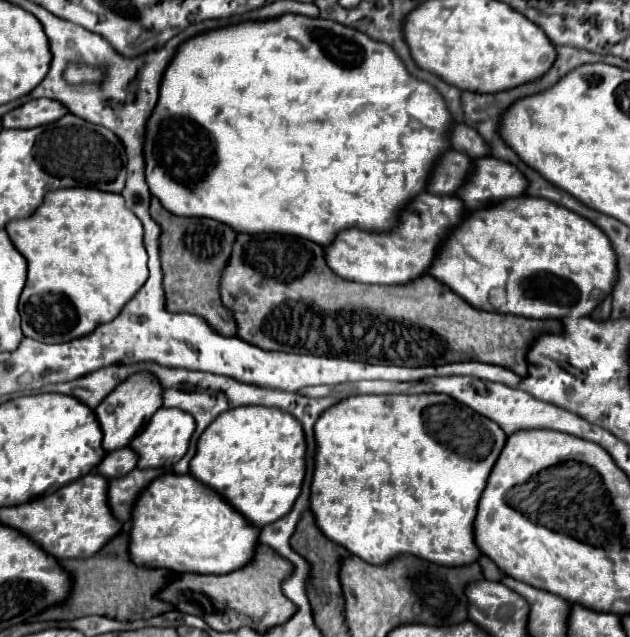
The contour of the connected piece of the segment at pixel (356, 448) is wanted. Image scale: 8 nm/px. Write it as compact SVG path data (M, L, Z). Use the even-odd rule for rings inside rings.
M419 393L419 395L353 395L347 399L341 399L329 411L323 411L315 423L315 471L313 471L313 483L311 483L311 511L315 515L317 527L323 531L325 537L333 539L341 547L345 547L349 553L361 557L367 563L381 565L387 563L393 555L401 553L411 553L417 557L423 557L433 563L441 565L463 565L463 563L473 563L481 557L481 551L475 545L473 539L473 519L477 513L477 503L479 497L487 485L489 473L505 445L505 433L501 427L475 413L467 405L451 399L449 395L443 393Z

